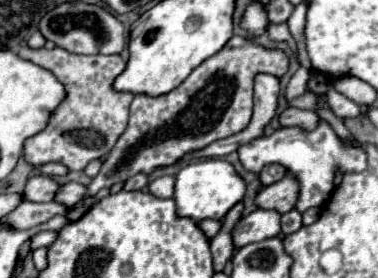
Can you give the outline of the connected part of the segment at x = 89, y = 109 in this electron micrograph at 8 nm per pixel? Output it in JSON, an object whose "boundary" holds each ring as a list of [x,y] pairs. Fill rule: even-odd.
{"boundary":[[[21,47],[17,55],[51,71],[63,83],[67,93],[51,113],[47,127],[25,141],[23,159],[33,167],[57,161],[67,165],[69,171],[83,171],[89,161],[105,157],[127,127],[129,105],[133,101],[131,93],[119,93],[113,89],[113,79],[125,69],[125,61],[119,55],[77,55],[61,47]]]}

